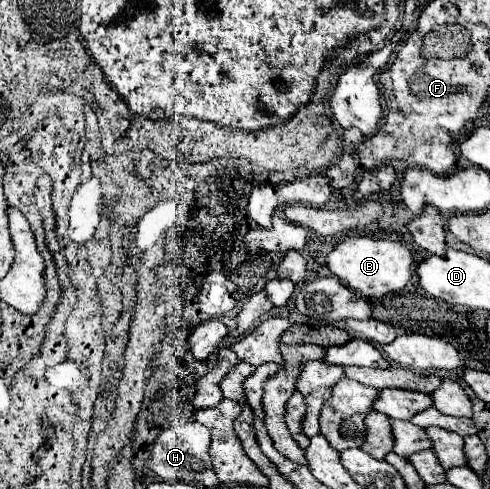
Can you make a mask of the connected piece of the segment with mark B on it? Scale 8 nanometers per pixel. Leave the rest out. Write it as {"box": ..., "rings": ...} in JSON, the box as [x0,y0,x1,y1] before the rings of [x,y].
{"box":[326,237,414,297],"rings":[[[348,237],[326,255],[326,267],[330,269],[330,273],[364,297],[382,297],[406,287],[412,275],[412,263],[414,255],[404,245],[368,237]]]}

